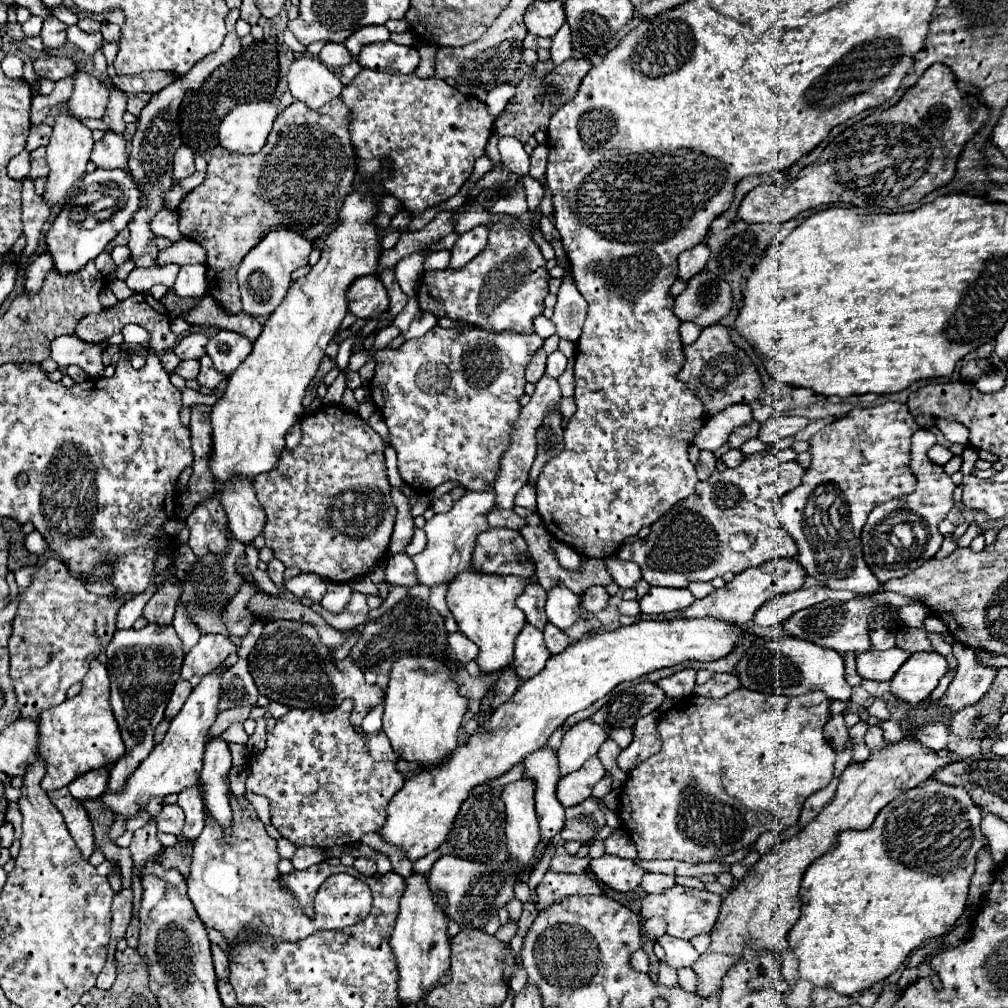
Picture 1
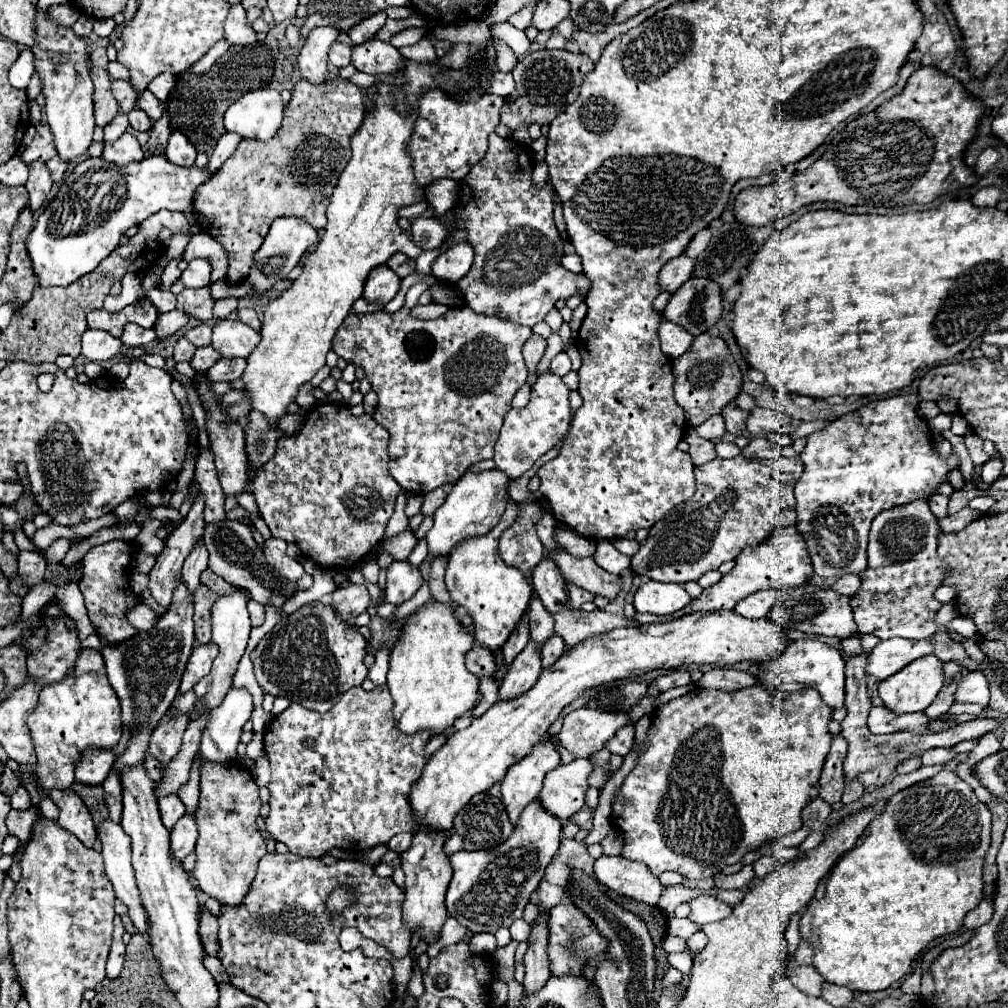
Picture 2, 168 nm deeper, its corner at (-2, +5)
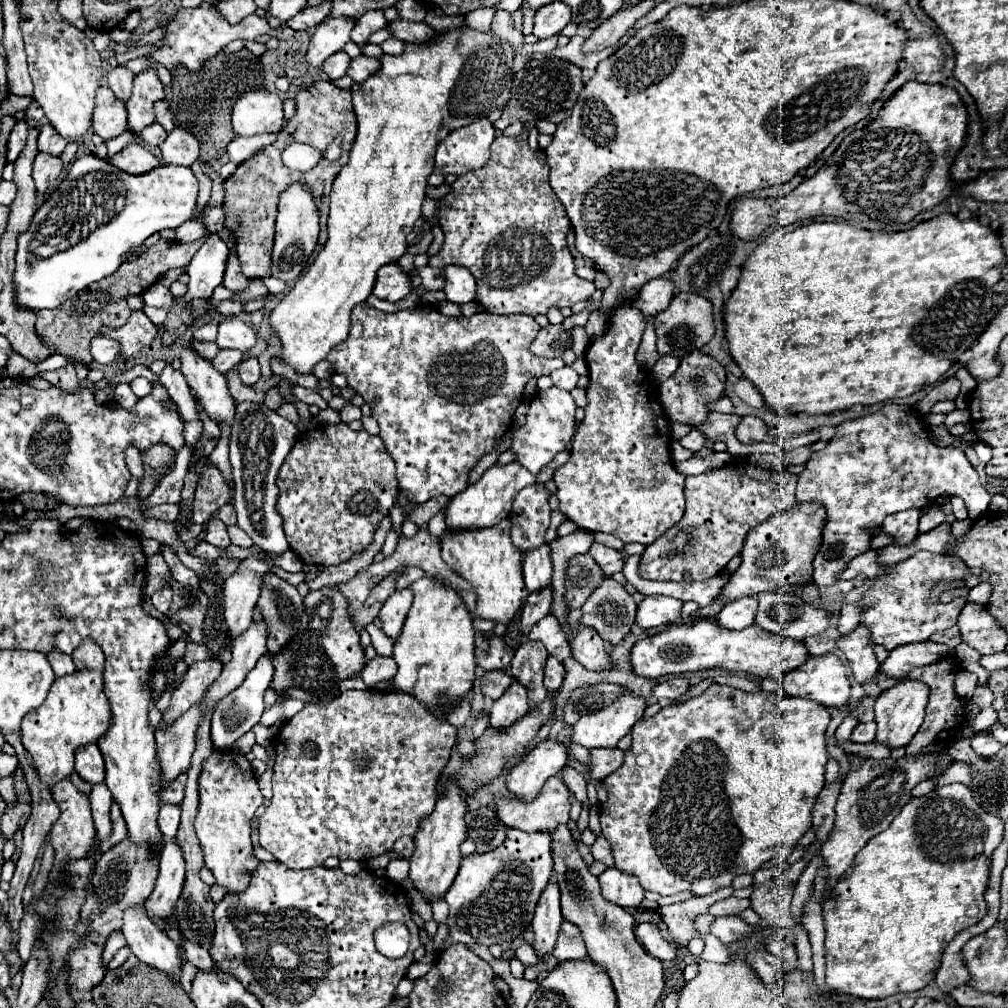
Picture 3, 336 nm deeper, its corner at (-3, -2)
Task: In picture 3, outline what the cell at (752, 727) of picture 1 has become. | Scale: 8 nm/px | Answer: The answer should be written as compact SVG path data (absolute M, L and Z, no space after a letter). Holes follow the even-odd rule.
M713 684L707 688L701 696L691 698L685 704L677 706L665 706L661 708L653 718L639 720L633 730L633 744L625 752L625 762L619 770L607 776L607 788L609 796L600 808L600 825L603 836L609 840L615 866L627 874L633 874L639 878L639 884L645 890L659 892L661 896L671 896L683 890L691 890L695 896L711 894L723 886L731 886L733 878L739 874L753 874L763 862L777 858L778 861L786 861L799 838L811 828L811 812L815 798L819 790L825 786L823 774L825 764L829 760L827 756L827 744L825 744L825 730L831 722L831 714L825 706L811 702L811 700L799 700L791 696L779 696L773 692L743 692L731 686Z

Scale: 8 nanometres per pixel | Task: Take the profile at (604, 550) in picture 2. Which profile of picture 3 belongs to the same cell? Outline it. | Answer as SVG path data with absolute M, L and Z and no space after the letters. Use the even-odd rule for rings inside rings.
M593 544L589 554L595 558L595 562L599 564L599 568L603 570L605 576L613 576L615 572L621 572L623 570L623 554L613 550L613 548L607 548L603 544Z

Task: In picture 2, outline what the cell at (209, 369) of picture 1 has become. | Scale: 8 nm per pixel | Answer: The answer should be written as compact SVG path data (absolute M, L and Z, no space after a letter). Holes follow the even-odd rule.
M220 359L206 373L212 381L236 381L246 369L246 359Z

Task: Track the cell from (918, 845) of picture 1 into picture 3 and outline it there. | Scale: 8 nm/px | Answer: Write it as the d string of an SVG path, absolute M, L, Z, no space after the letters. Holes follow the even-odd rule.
M947 784L927 796L911 798L891 826L857 854L853 870L837 880L823 904L827 984L839 994L865 1000L907 994L929 984L947 944L987 914L983 892L989 880L991 852L1001 838L1003 820L987 814L965 784Z

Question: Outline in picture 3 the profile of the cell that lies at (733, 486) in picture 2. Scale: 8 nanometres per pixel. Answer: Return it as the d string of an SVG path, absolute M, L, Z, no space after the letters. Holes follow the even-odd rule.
M733 462L717 470L709 470L697 476L687 476L685 480L685 496L687 496L687 508L683 518L671 526L663 536L659 536L651 546L645 548L639 564L641 578L647 580L705 580L719 574L725 564L737 556L743 548L745 536L749 530L771 518L773 514L779 514L783 510L793 508L795 502L795 486L797 486L797 474L791 474L789 470L763 470L751 462Z

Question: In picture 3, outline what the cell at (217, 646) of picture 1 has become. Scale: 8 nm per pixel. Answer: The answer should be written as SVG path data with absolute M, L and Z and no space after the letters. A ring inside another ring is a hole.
M207 658L207 660L201 660L201 662L193 662L187 668L187 672L183 674L181 682L173 688L171 706L165 710L165 716L163 716L161 724L173 722L173 718L181 716L195 702L199 702L199 698L203 696L203 692L221 674L221 670L223 670L223 664L219 660L215 660L215 658Z

